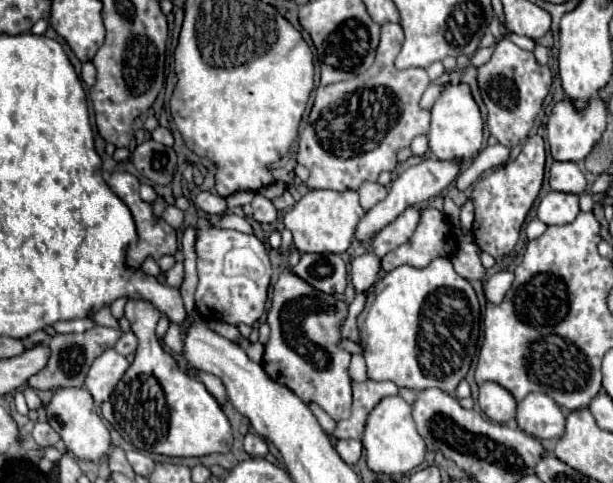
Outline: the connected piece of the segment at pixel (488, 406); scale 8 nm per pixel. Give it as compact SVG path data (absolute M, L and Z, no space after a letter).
M485 381L479 385L479 407L483 413L497 423L505 423L515 417L517 401L515 397L495 381Z

